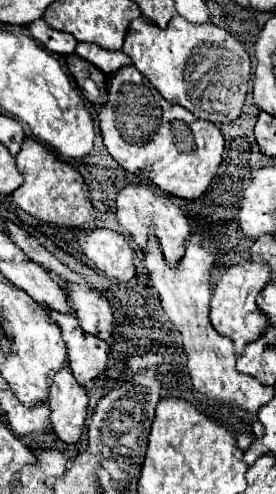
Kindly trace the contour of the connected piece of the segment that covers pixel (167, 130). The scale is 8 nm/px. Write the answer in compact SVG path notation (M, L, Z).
M71 53L65 59L69 73L75 77L81 93L89 97L89 101L105 103L107 97L105 105L93 107L99 117L103 143L123 169L147 177L163 191L183 199L197 199L205 193L217 173L225 147L223 133L217 125L197 119L181 105L165 101L135 65L107 75L105 95L105 73L89 65L83 57L77 57L77 53Z

